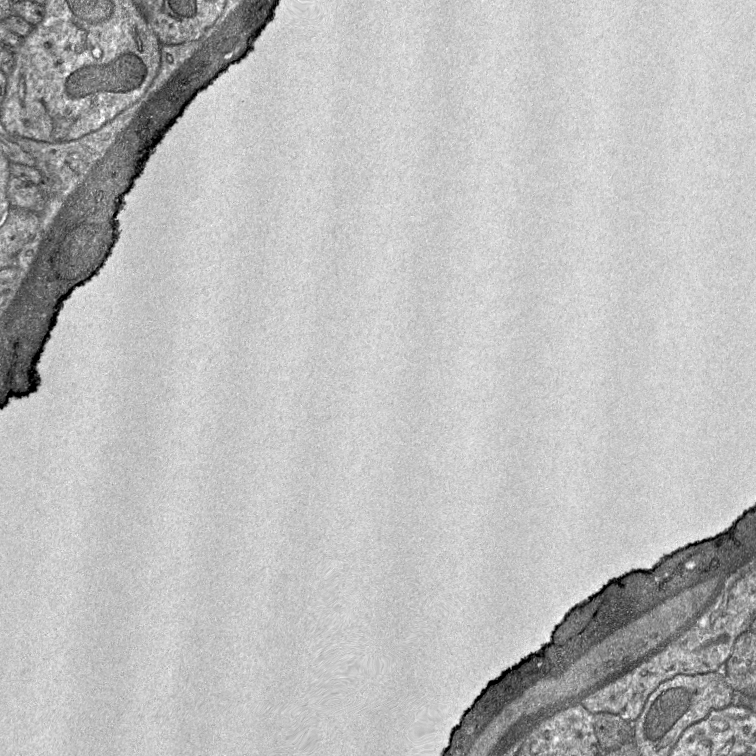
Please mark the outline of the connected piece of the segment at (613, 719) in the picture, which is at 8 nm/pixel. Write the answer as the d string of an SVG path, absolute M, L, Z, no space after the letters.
M611 714L594 716L594 730L599 745L605 750L613 750L632 740L632 724Z

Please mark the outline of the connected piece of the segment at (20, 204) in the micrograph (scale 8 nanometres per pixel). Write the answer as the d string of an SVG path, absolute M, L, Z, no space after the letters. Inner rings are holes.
M12 176L7 185L7 196L12 207L31 210L40 213L44 194L41 183L37 184L30 179Z

